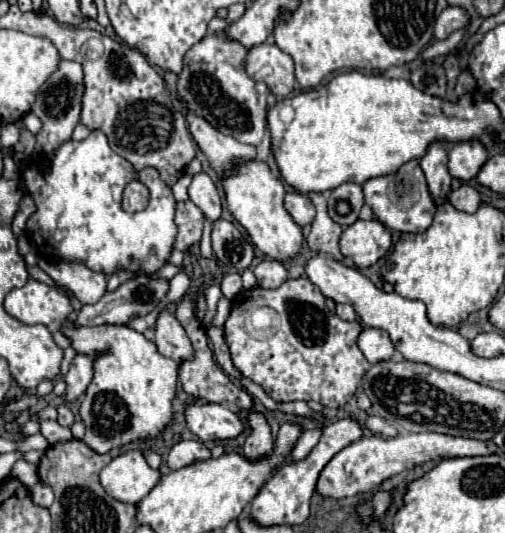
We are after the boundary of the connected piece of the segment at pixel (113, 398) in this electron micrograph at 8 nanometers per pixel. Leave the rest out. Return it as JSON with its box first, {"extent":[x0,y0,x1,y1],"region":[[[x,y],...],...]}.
{"extent":[63,326,179,454],"region":[[[63,326],[63,332],[71,338],[73,348],[81,354],[101,352],[103,348],[109,354],[95,360],[95,376],[85,392],[85,398],[79,406],[79,416],[85,424],[83,442],[95,450],[97,454],[109,454],[111,450],[123,448],[135,440],[157,438],[173,420],[173,398],[177,392],[177,368],[179,364],[163,354],[159,354],[157,346],[149,342],[143,334],[127,328],[127,326],[95,326],[95,328],[71,328]]]}

